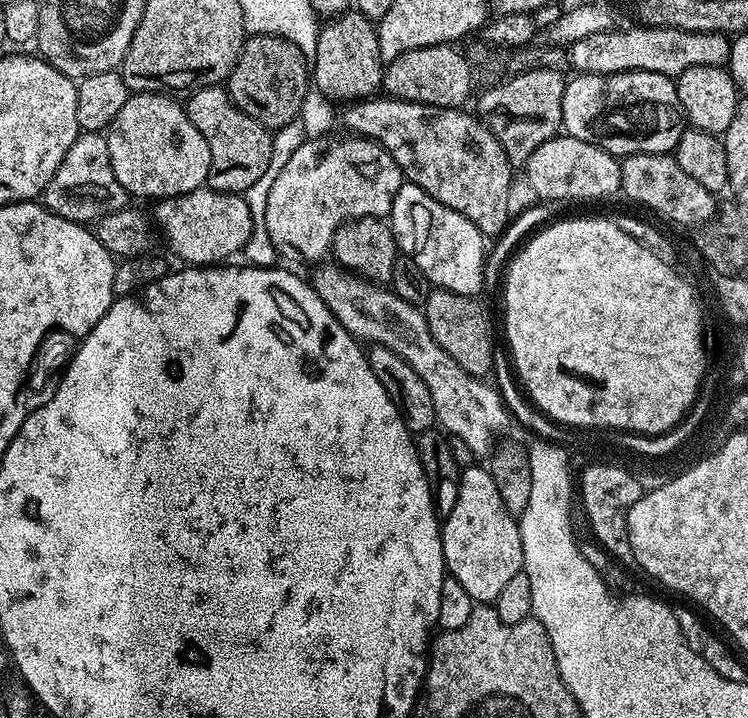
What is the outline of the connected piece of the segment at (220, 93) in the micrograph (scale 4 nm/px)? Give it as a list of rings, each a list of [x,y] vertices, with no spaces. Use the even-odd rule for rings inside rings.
[[[223,87],[197,88],[189,96],[192,97],[186,100],[186,111],[190,122],[198,126],[198,134],[202,134],[202,138],[206,138],[206,146],[210,146],[210,174],[207,187],[216,192],[247,193],[247,188],[254,187],[264,175],[265,177],[269,175],[268,167],[272,164],[273,133],[254,118],[250,118],[250,114],[243,112]]]

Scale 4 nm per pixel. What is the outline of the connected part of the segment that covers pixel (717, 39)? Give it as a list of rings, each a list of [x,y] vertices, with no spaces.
[[[617,26],[611,32],[590,34],[590,38],[578,38],[578,42],[567,45],[569,66],[573,73],[585,76],[613,76],[619,72],[653,72],[673,78],[681,76],[690,66],[718,66],[725,67],[732,57],[732,40],[717,32],[691,32],[677,28],[654,28],[639,26],[640,28],[623,28]]]

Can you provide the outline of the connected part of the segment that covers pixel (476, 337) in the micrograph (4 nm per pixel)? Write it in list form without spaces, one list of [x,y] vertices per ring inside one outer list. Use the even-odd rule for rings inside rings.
[[[433,287],[429,291],[422,311],[426,326],[438,346],[466,370],[466,374],[477,378],[487,377],[492,368],[492,324],[488,321],[488,312],[480,305],[479,299],[454,294],[445,288]]]

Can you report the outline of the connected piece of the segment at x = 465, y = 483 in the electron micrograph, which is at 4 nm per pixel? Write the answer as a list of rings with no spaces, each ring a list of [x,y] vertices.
[[[473,466],[461,471],[458,502],[454,502],[454,510],[443,517],[440,537],[447,575],[453,576],[463,586],[473,602],[492,604],[498,598],[498,593],[505,588],[507,580],[522,571],[524,551],[517,517],[512,516],[506,506],[502,506],[502,497],[498,494],[498,486],[491,471],[487,467],[480,467]]]

